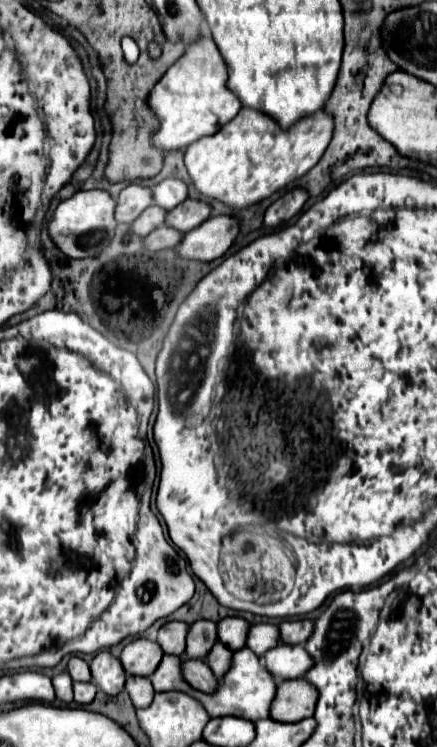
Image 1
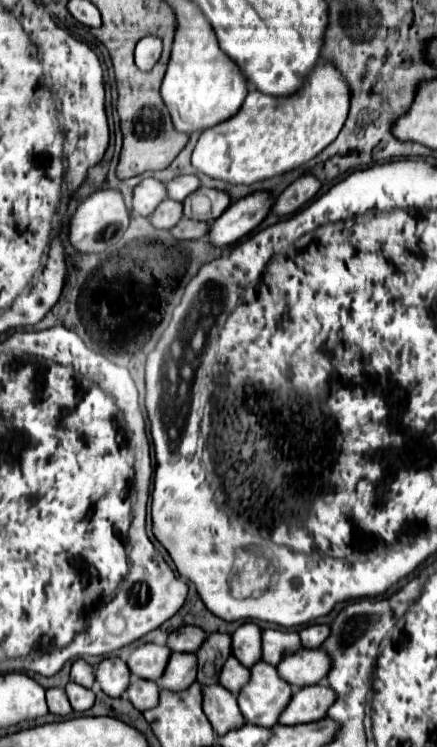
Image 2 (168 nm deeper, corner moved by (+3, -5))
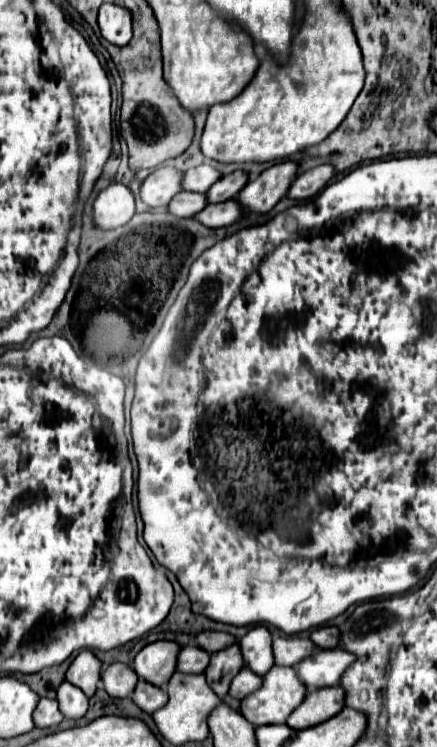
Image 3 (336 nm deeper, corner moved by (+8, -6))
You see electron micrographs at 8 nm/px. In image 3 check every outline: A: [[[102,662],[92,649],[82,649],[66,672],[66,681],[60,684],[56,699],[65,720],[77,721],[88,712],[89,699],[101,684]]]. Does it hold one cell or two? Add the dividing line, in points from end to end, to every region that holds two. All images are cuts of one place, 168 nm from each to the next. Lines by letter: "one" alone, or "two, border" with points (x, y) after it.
A: two, border (65, 681), (76, 685), (88, 699)

